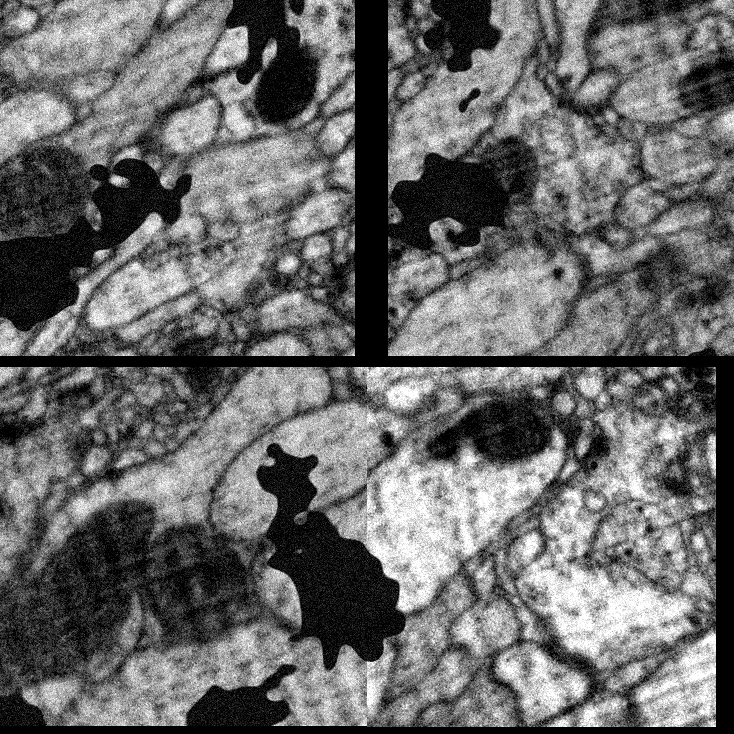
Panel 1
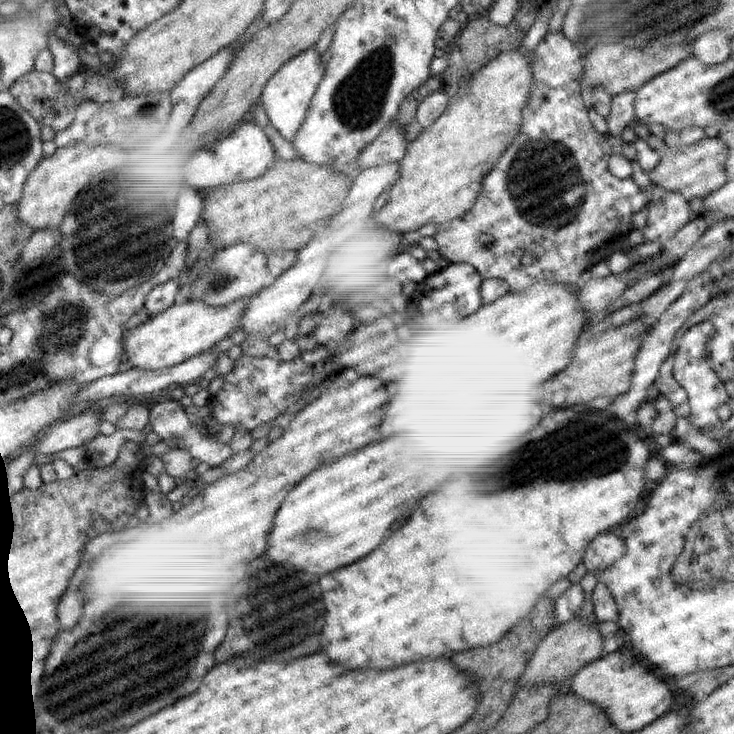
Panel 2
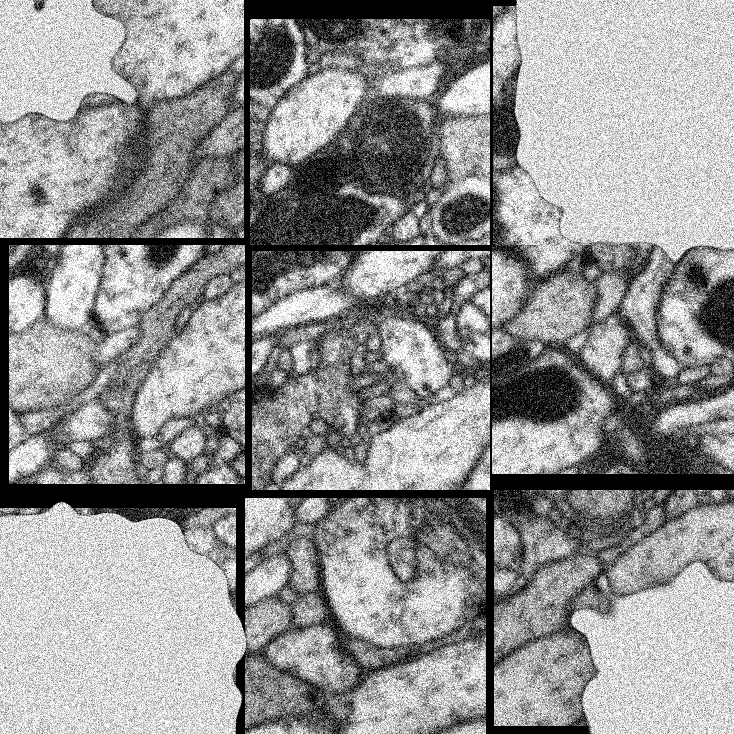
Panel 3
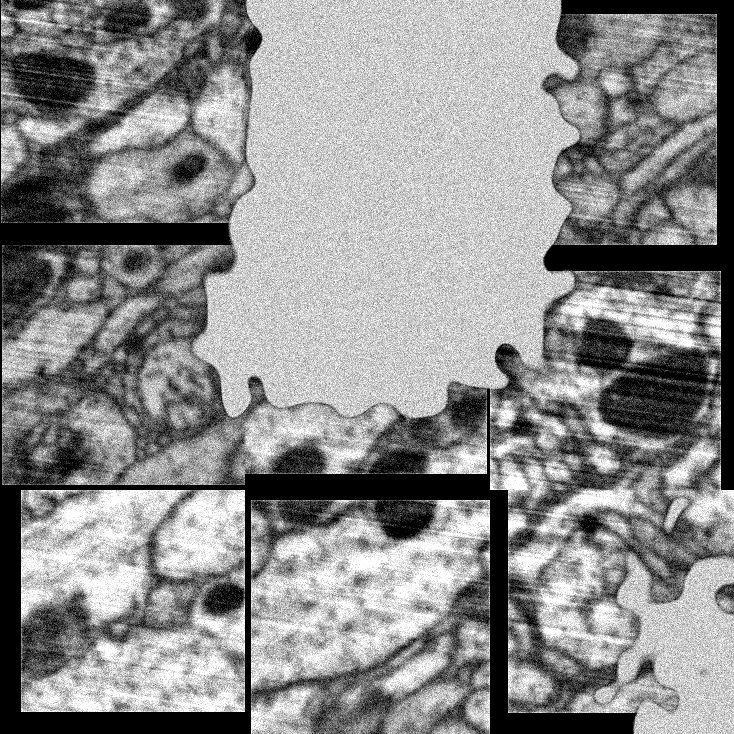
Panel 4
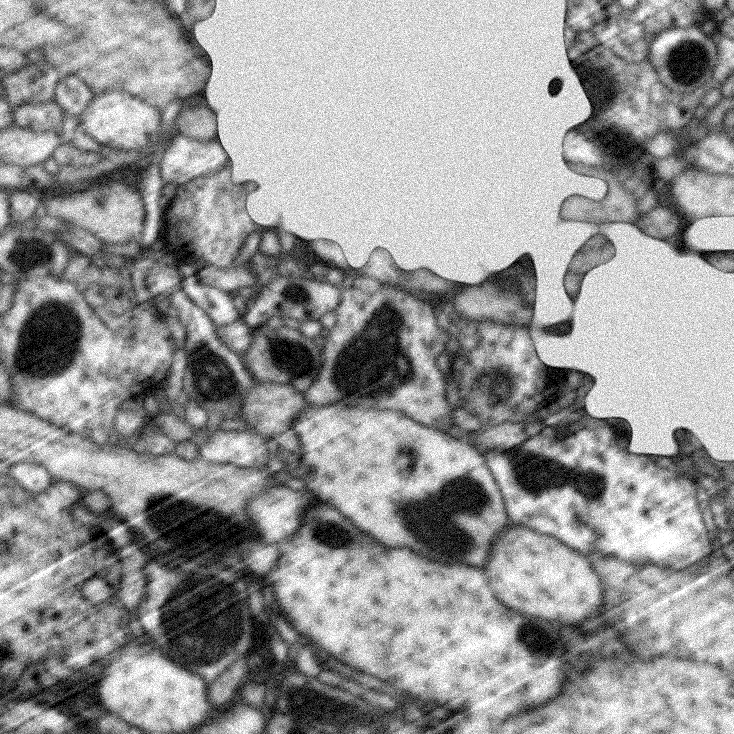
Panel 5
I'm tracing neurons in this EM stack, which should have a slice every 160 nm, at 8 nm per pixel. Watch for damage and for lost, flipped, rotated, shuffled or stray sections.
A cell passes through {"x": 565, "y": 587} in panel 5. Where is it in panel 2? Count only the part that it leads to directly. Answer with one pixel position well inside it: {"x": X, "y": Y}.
{"x": 340, "y": 510}

